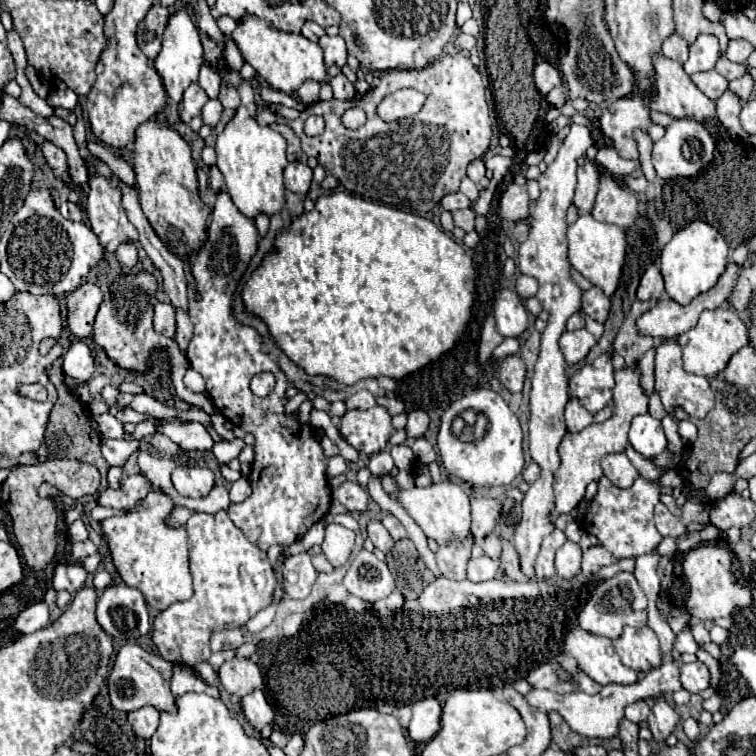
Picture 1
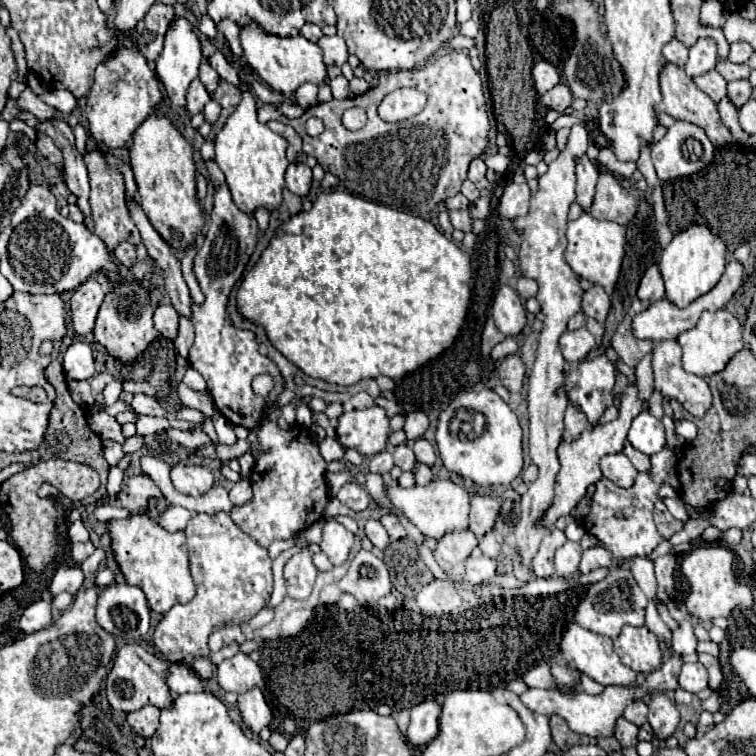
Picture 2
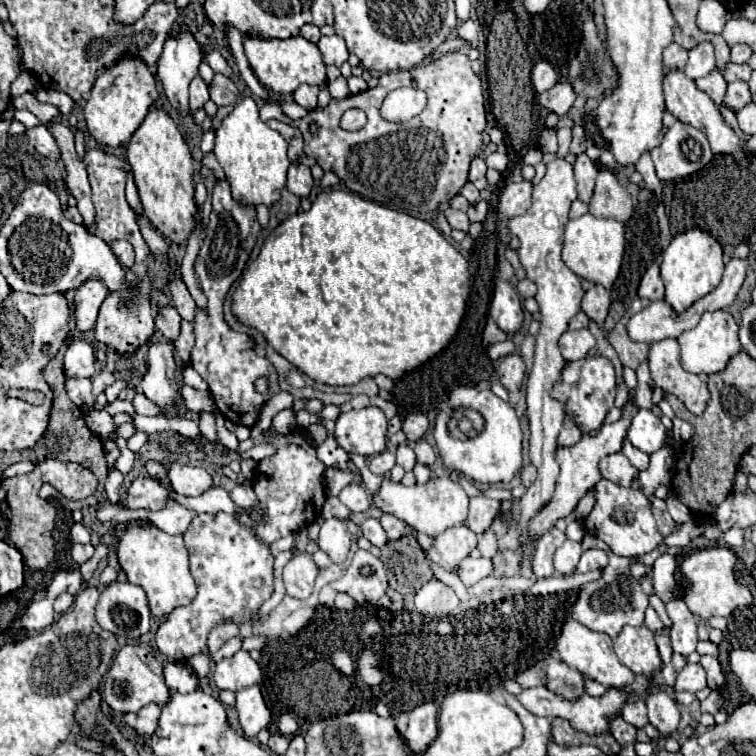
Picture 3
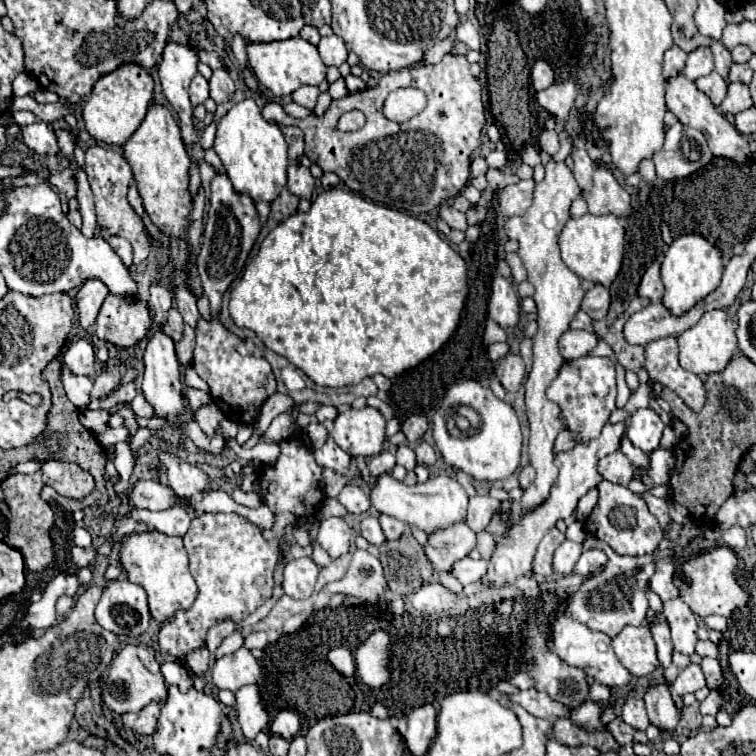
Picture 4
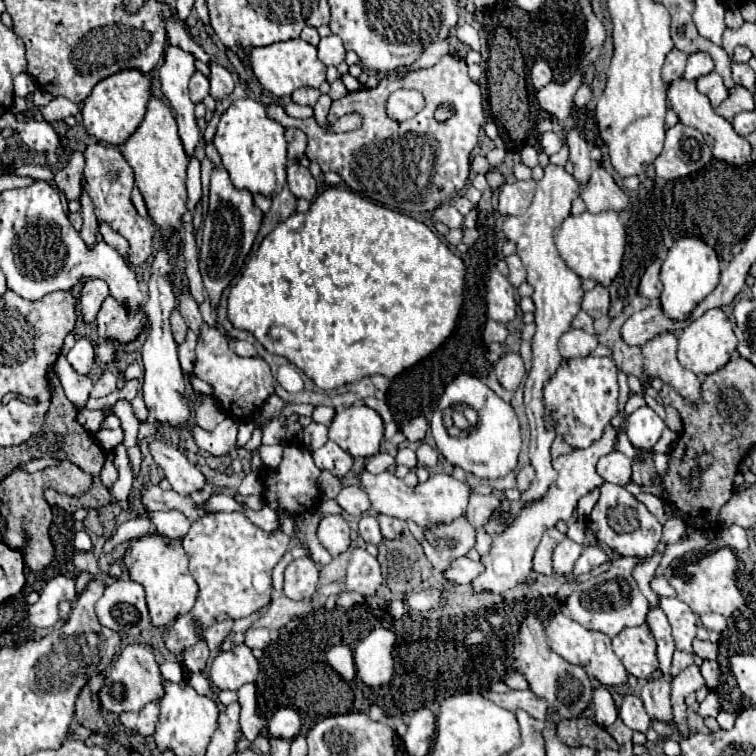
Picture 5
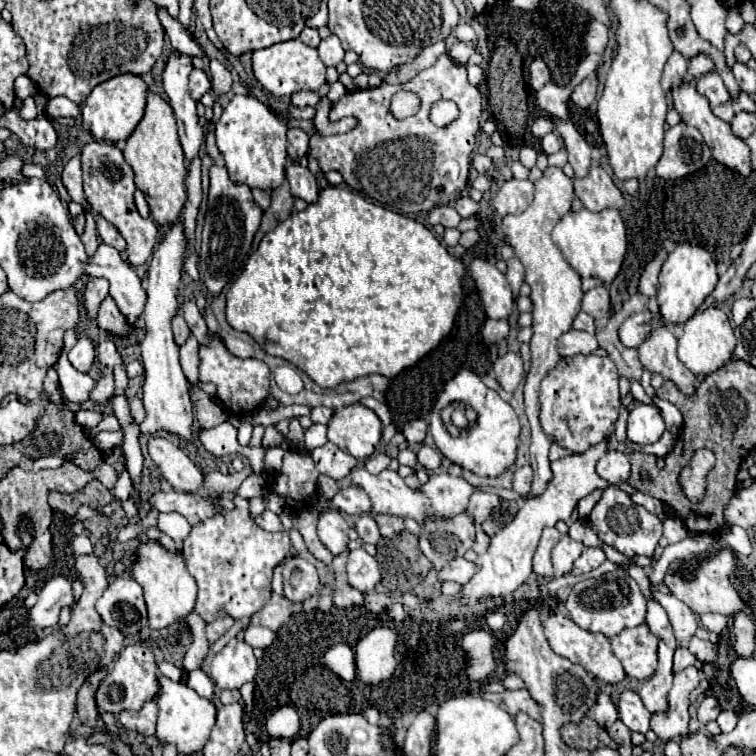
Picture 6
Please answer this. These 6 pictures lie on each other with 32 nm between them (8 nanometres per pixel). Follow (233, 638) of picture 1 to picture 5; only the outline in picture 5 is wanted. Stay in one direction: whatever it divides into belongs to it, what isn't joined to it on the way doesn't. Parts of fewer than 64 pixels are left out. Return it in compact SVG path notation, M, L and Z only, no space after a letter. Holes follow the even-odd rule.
M228 618L228 620L216 622L214 626L210 626L210 628L206 630L204 638L206 638L206 644L208 644L210 650L216 650L216 648L222 644L222 640L232 632L232 624L234 624L234 620Z

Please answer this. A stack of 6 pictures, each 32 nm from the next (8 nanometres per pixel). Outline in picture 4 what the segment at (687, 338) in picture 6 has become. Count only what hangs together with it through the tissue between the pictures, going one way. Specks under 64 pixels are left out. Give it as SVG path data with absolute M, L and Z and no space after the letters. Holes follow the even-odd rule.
M724 310L704 312L704 316L700 318L700 322L696 326L692 326L690 330L686 330L678 336L678 344L680 344L680 366L684 370L690 370L698 376L720 372L726 368L726 364L738 350L736 322Z

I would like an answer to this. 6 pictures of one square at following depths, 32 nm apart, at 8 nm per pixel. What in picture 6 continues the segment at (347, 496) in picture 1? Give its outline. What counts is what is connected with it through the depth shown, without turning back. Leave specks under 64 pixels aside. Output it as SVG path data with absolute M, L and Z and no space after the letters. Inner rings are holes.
M346 486L346 488L342 488L330 500L330 504L340 508L340 510L344 510L346 514L352 514L352 516L362 516L362 514L372 510L372 502L370 502L368 494L360 486Z

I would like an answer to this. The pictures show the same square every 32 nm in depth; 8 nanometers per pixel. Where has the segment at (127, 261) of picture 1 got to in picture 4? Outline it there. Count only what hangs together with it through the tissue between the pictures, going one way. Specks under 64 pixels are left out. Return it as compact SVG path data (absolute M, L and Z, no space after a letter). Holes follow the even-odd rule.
M114 236L114 238L108 240L108 244L110 244L112 250L120 256L120 260L124 260L126 266L132 266L132 246L128 244L128 240Z

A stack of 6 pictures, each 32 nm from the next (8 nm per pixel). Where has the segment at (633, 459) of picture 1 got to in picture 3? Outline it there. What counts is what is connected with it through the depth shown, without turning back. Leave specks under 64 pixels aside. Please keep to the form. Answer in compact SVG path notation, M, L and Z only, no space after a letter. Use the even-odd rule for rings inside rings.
M627 439L624 440L621 451L630 460L631 464L635 468L638 468L638 470L646 470L646 468L648 468L648 464L650 464L648 454L640 452L638 448L634 448Z

